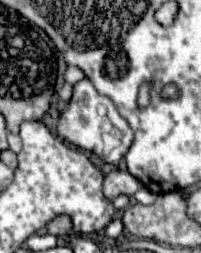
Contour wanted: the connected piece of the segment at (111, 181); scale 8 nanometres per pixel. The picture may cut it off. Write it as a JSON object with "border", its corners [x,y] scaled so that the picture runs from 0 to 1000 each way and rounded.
{"border":[[[562,672],[522,696],[522,719],[512,719],[512,767],[532,783],[582,783],[592,767],[632,767],[632,775],[662,775],[711,727],[652,696],[642,680],[622,672]]]}

